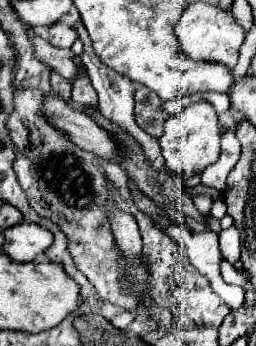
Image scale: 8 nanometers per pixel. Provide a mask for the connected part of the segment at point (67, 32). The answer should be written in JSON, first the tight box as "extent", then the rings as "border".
{"extent":[47,22,77,48],"border":[[[55,22],[49,26],[49,34],[47,34],[47,42],[51,42],[53,46],[59,48],[69,48],[73,46],[73,42],[77,40],[77,30],[71,26],[65,26],[61,22]]]}

